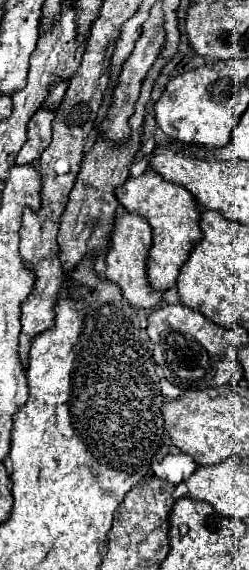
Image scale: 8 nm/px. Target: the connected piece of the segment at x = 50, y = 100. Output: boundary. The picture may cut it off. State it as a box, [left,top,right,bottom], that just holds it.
[43,81,67,109]

